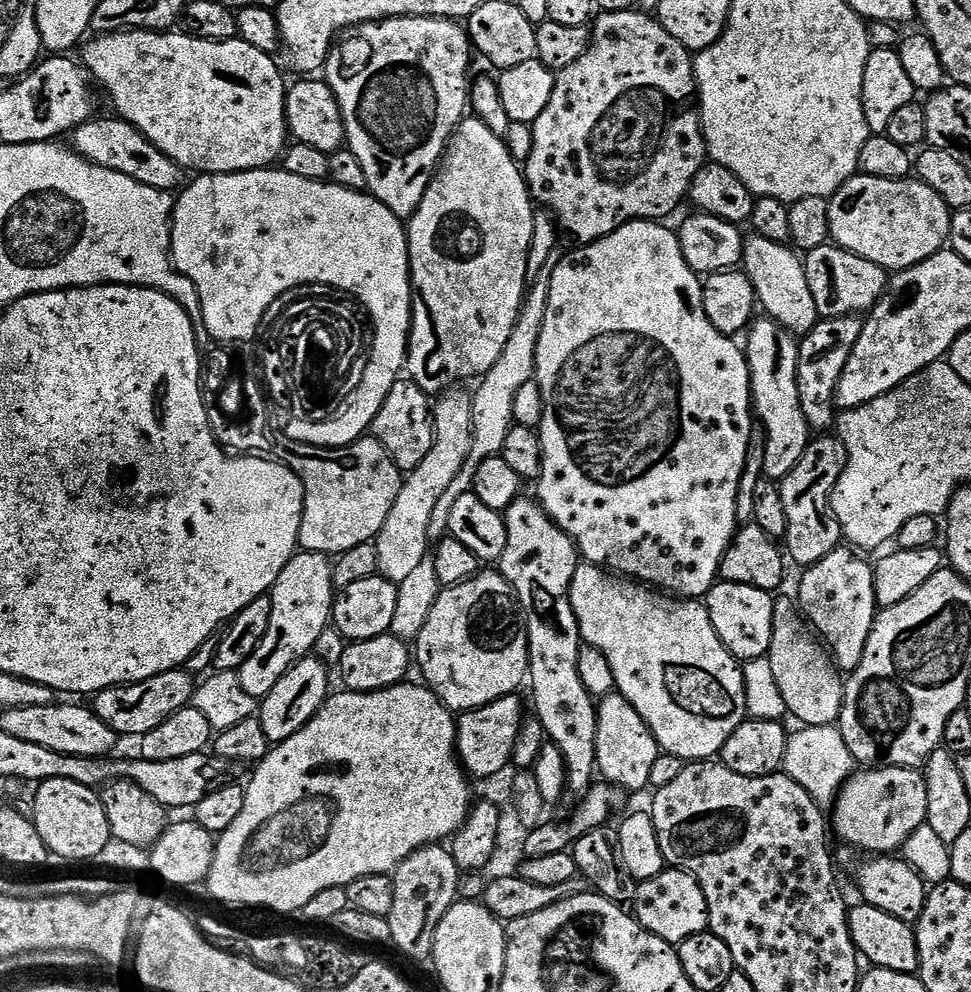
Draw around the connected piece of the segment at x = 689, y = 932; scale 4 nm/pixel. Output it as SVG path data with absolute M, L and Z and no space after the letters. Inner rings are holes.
M665 870L654 878L639 881L634 901L634 915L650 934L679 946L686 938L708 931L708 907L702 886L688 872Z

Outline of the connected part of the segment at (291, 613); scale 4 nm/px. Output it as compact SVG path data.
M300 550L292 557L286 570L282 570L270 593L272 613L266 638L262 638L258 650L250 654L250 662L246 662L246 666L242 666L238 673L246 694L257 698L270 694L278 681L313 651L312 647L319 642L320 635L330 628L334 603L333 567L329 557Z

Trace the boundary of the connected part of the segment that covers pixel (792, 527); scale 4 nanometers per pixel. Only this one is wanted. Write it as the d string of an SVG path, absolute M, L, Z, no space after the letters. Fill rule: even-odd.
M820 434L809 443L806 454L790 470L790 474L780 484L782 506L786 506L787 555L796 564L811 566L817 564L826 554L841 547L840 523L832 509L832 491L838 478L844 472L844 444L835 434ZM820 436L820 437L819 437ZM792 555L792 556L791 556Z

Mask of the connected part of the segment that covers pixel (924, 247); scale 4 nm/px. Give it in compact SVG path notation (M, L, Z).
M857 174L830 197L832 240L886 270L913 268L949 243L953 209L919 178L887 180Z

